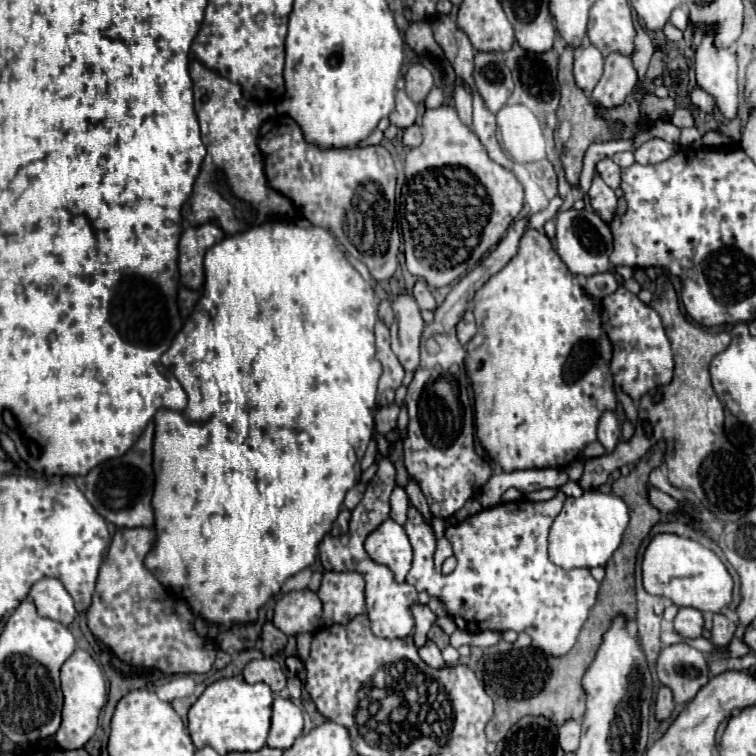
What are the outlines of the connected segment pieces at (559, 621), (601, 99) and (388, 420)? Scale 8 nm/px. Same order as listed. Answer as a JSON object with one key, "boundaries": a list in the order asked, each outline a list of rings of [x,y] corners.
{"boundaries":[[[[558,492],[554,498],[544,500],[544,502],[528,502],[522,498],[518,502],[508,502],[508,504],[500,504],[500,506],[482,510],[480,514],[470,516],[458,526],[446,528],[446,538],[450,540],[454,548],[454,556],[458,558],[456,570],[448,576],[442,576],[440,572],[434,570],[434,560],[432,560],[434,550],[436,550],[434,532],[422,520],[422,514],[414,506],[410,506],[404,528],[414,548],[414,562],[406,576],[406,582],[416,586],[418,592],[428,590],[430,596],[440,598],[448,610],[448,616],[456,622],[460,630],[468,630],[476,634],[482,628],[494,630],[494,632],[502,632],[502,630],[528,632],[534,648],[540,648],[548,656],[564,656],[574,646],[582,630],[582,624],[588,618],[590,608],[596,602],[598,586],[600,586],[590,576],[588,568],[564,570],[552,564],[548,558],[548,532],[550,532],[554,518],[560,514],[564,500],[566,500],[564,492]]],[[[610,54],[604,62],[604,74],[592,90],[596,108],[616,108],[632,92],[636,84],[636,70],[628,56]]],[[[382,406],[376,412],[376,432],[386,434],[396,426],[398,418],[398,406]]]]}

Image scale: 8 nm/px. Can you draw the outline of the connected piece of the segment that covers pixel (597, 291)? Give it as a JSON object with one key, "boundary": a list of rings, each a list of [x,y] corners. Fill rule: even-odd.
{"boundary":[[[602,272],[586,278],[584,288],[588,288],[590,296],[596,296],[596,300],[602,300],[604,296],[610,296],[618,288],[618,280],[612,272]]]}

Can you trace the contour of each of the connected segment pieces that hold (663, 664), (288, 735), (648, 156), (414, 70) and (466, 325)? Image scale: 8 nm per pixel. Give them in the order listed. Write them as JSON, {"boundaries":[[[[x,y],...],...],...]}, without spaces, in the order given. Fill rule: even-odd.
{"boundaries":[[[[686,642],[660,650],[656,660],[656,674],[660,684],[672,690],[676,704],[690,702],[710,680],[706,654],[698,652]]],[[[274,698],[268,746],[286,750],[302,734],[302,710],[290,698]]],[[[652,138],[648,142],[644,142],[640,148],[634,150],[636,162],[638,164],[658,164],[666,158],[670,158],[676,152],[676,144],[668,144],[662,138]]],[[[422,64],[410,66],[410,70],[406,74],[406,94],[414,102],[424,102],[424,98],[432,90],[432,86],[434,86],[432,74]]],[[[468,310],[468,312],[464,314],[464,318],[458,322],[456,330],[458,330],[458,340],[460,340],[460,344],[468,344],[470,338],[476,334],[476,322],[474,322],[474,314],[472,314],[470,310]]]]}

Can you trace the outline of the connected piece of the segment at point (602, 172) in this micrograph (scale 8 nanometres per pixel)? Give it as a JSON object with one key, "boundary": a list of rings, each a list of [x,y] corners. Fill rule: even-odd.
{"boundary":[[[604,158],[596,164],[596,172],[598,176],[612,188],[616,190],[620,186],[620,168],[610,160],[610,158]]]}

